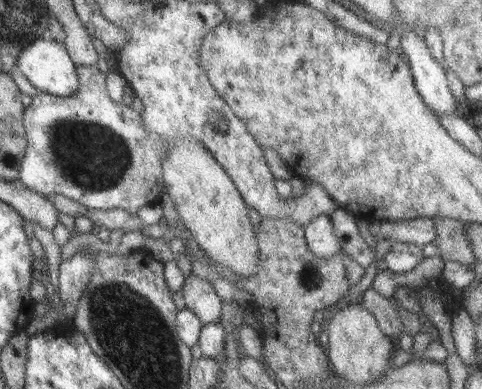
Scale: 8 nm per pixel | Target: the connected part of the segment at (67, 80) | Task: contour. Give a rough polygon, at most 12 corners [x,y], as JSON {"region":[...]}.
{"region":[[34,40],[16,66],[38,91],[72,96],[82,83],[66,48]]}

